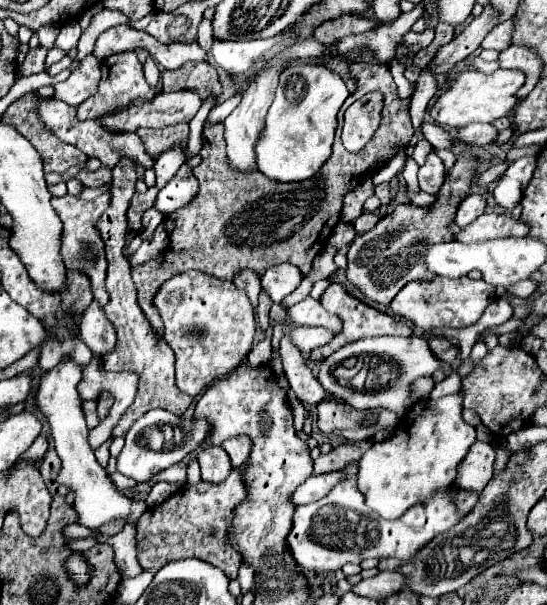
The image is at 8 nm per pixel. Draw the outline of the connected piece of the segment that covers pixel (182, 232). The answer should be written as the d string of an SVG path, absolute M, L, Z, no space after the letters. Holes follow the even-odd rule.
M354 62L350 70L358 88L346 98L338 112L334 152L322 170L306 182L278 184L258 172L242 174L240 170L230 170L226 162L224 126L204 126L204 146L200 152L204 160L194 168L194 176L200 182L196 198L188 206L174 210L164 218L164 230L168 232L170 248L156 260L132 268L132 280L138 290L138 306L160 338L164 336L164 330L162 320L152 306L152 298L164 280L188 270L206 272L220 280L232 280L242 268L252 268L254 272L262 274L266 268L282 262L302 268L302 274L306 276L312 268L314 256L326 246L334 226L340 222L344 196L360 184L360 176L366 176L372 170L372 164L378 164L382 158L392 154L392 146L408 144L412 140L414 128L410 114L406 112L408 104L398 98L390 70L382 64L368 62ZM370 90L384 90L384 110L378 132L368 148L362 148L360 152L348 152L341 140L344 113L354 103L356 96L364 96Z

